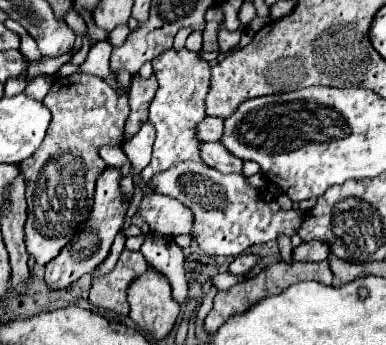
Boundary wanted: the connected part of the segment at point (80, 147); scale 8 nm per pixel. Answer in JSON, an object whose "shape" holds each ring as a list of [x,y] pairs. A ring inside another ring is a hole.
{"shape":[[[118,71],[118,85],[124,87],[124,93],[116,91],[102,77],[74,73],[60,77],[44,97],[44,105],[52,113],[48,133],[40,149],[36,149],[28,161],[20,163],[24,177],[28,177],[28,219],[24,225],[24,241],[38,267],[52,261],[90,217],[94,185],[98,175],[106,169],[98,149],[104,145],[120,145],[124,139],[122,129],[124,121],[128,119],[130,87],[128,71]]]}

